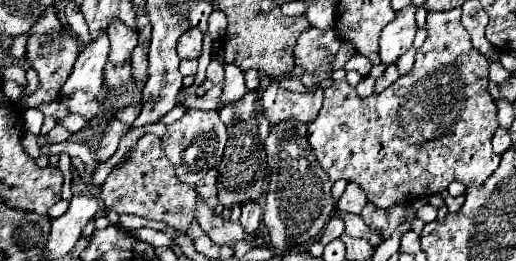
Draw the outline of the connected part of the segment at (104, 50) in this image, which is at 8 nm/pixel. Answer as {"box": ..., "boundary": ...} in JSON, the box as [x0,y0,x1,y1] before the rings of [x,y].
{"box":[62,31,110,97],"boundary":[[[102,31],[102,35],[98,35],[98,39],[94,39],[94,41],[90,41],[78,55],[72,75],[68,77],[66,85],[62,87],[62,93],[68,97],[74,91],[82,89],[96,97],[102,89],[104,63],[108,59],[108,51],[110,51],[108,35],[106,35],[106,31]]]}

